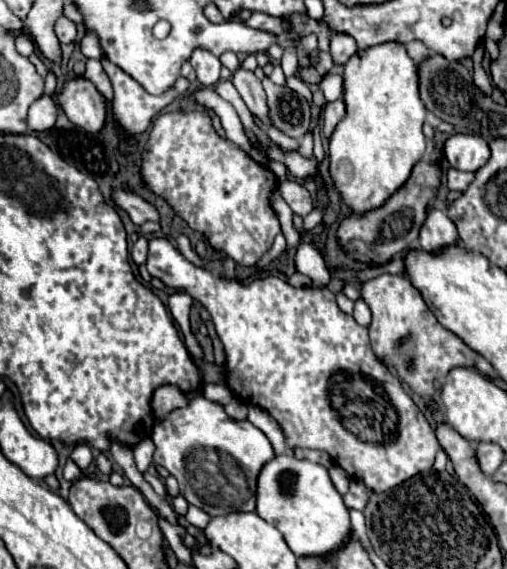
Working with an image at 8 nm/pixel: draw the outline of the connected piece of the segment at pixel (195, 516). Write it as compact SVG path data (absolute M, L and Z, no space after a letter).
M189 507L189 511L187 511L187 521L191 523L191 525L195 525L195 527L199 527L199 529L205 529L205 525L211 521L211 517L205 513L205 511L201 511L201 509L197 509L197 507Z

